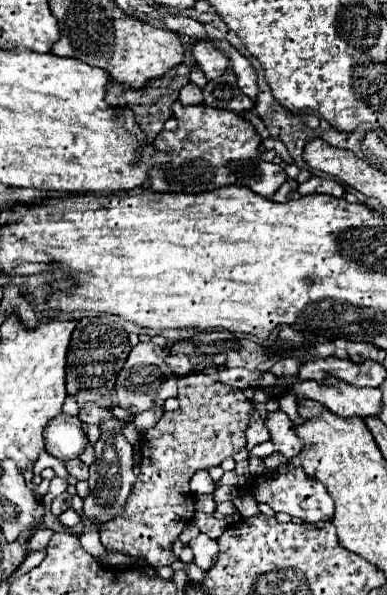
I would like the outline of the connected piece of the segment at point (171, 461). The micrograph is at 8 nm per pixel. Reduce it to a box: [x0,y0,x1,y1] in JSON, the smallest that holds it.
[100,372,256,568]

